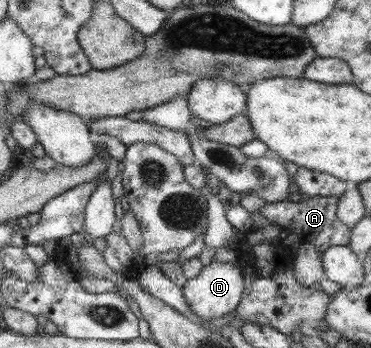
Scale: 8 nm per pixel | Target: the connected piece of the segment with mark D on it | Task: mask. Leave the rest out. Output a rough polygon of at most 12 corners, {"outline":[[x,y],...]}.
{"outline":[[210,262],[181,287],[201,323],[235,311],[244,279]]}

